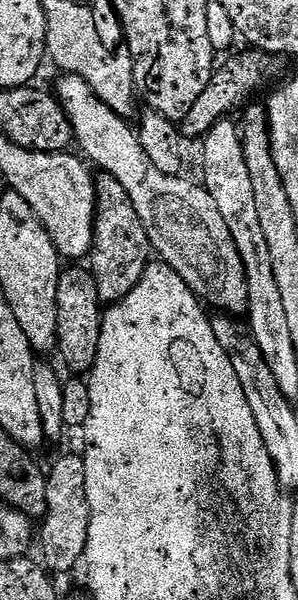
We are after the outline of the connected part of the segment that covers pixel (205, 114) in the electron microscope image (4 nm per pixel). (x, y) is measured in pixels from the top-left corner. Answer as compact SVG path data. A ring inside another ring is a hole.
M254 49L245 51L247 52L229 60L214 72L211 83L179 123L181 133L185 137L196 141L203 139L216 121L230 116L231 111L242 110L253 99L251 97L278 73L280 60L276 56Z

